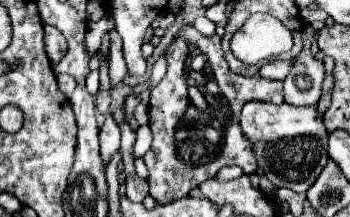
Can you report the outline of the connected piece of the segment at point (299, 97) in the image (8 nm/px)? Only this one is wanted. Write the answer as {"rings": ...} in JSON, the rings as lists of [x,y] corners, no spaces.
{"rings":[[[309,27],[303,31],[305,49],[297,57],[297,63],[293,65],[291,73],[285,79],[285,103],[291,105],[315,105],[323,93],[323,77],[325,67],[323,61],[317,61],[309,53],[309,39],[315,35],[315,31]]]}

